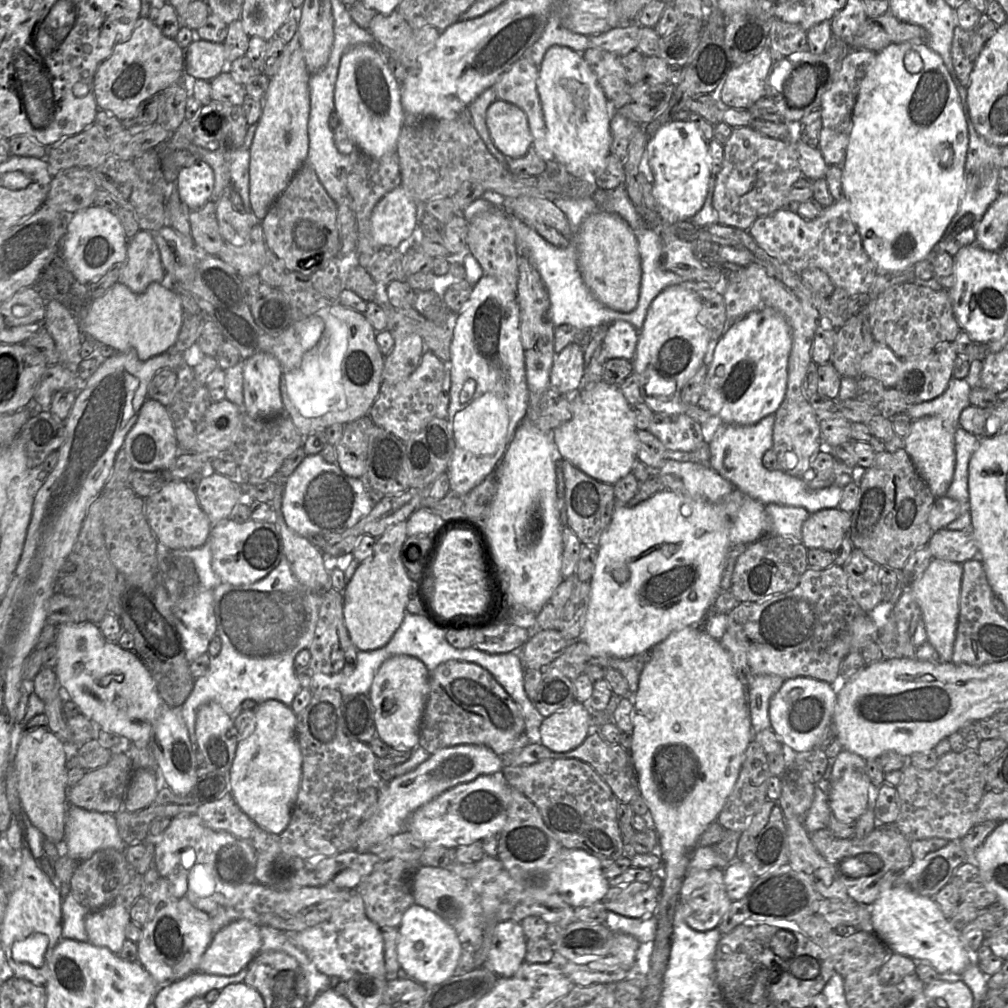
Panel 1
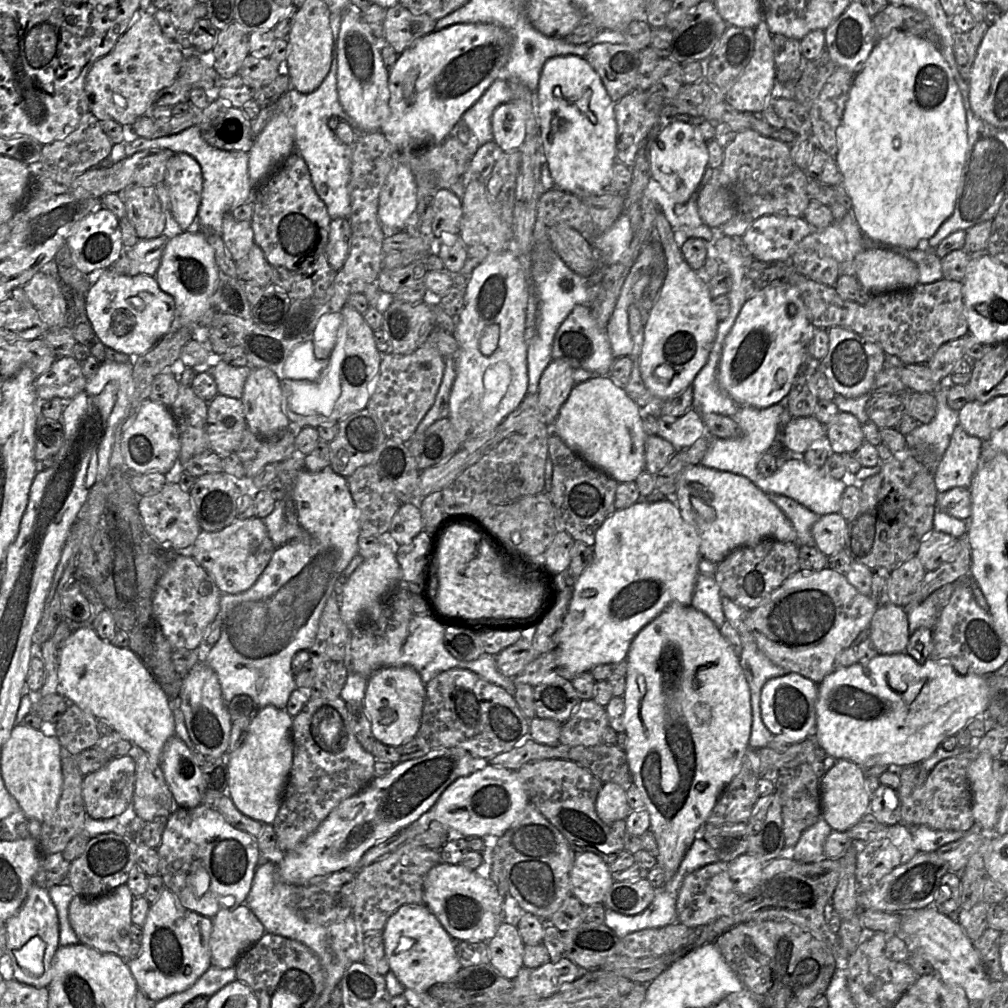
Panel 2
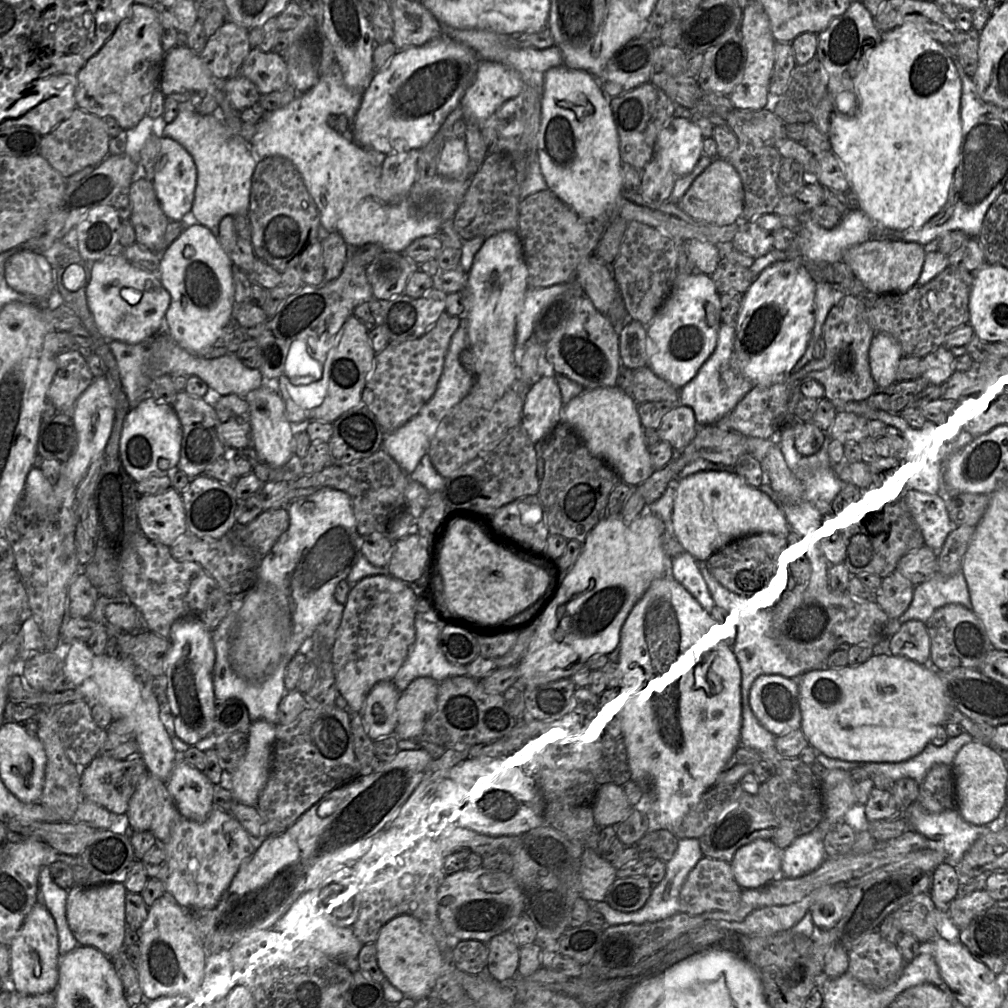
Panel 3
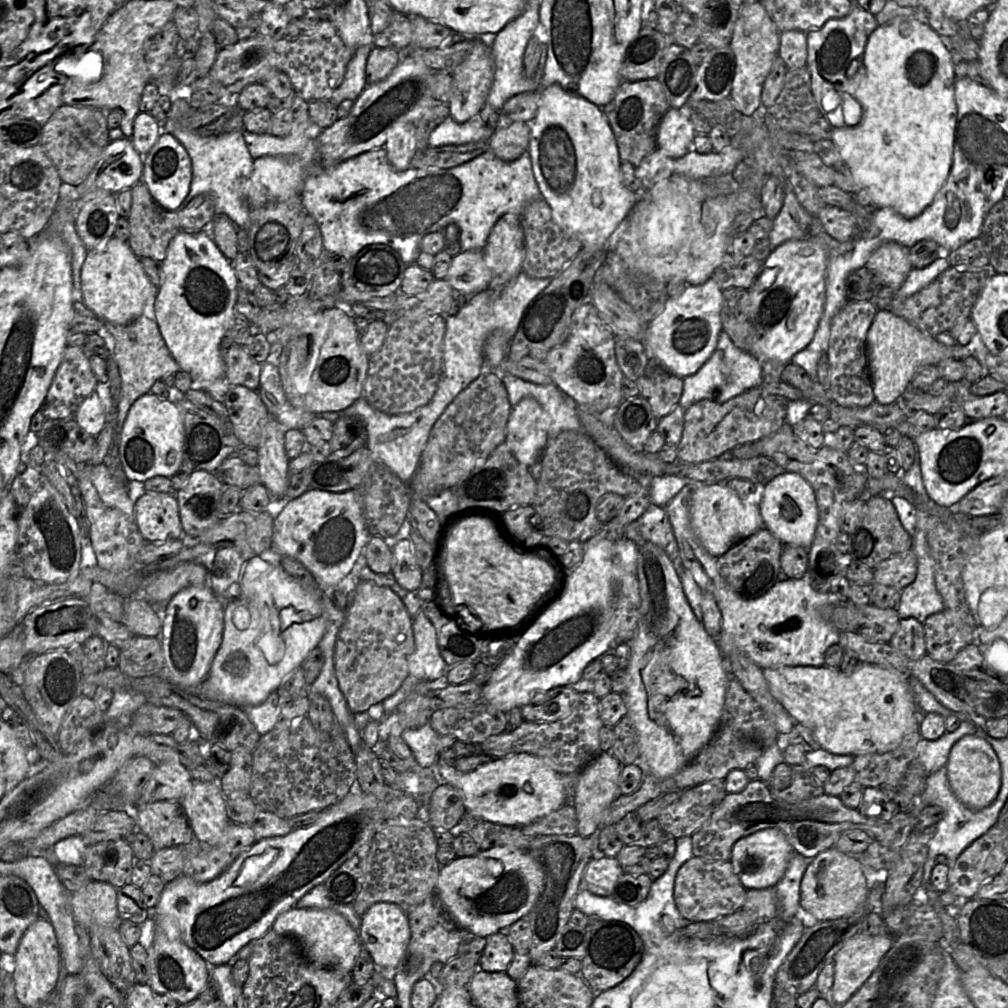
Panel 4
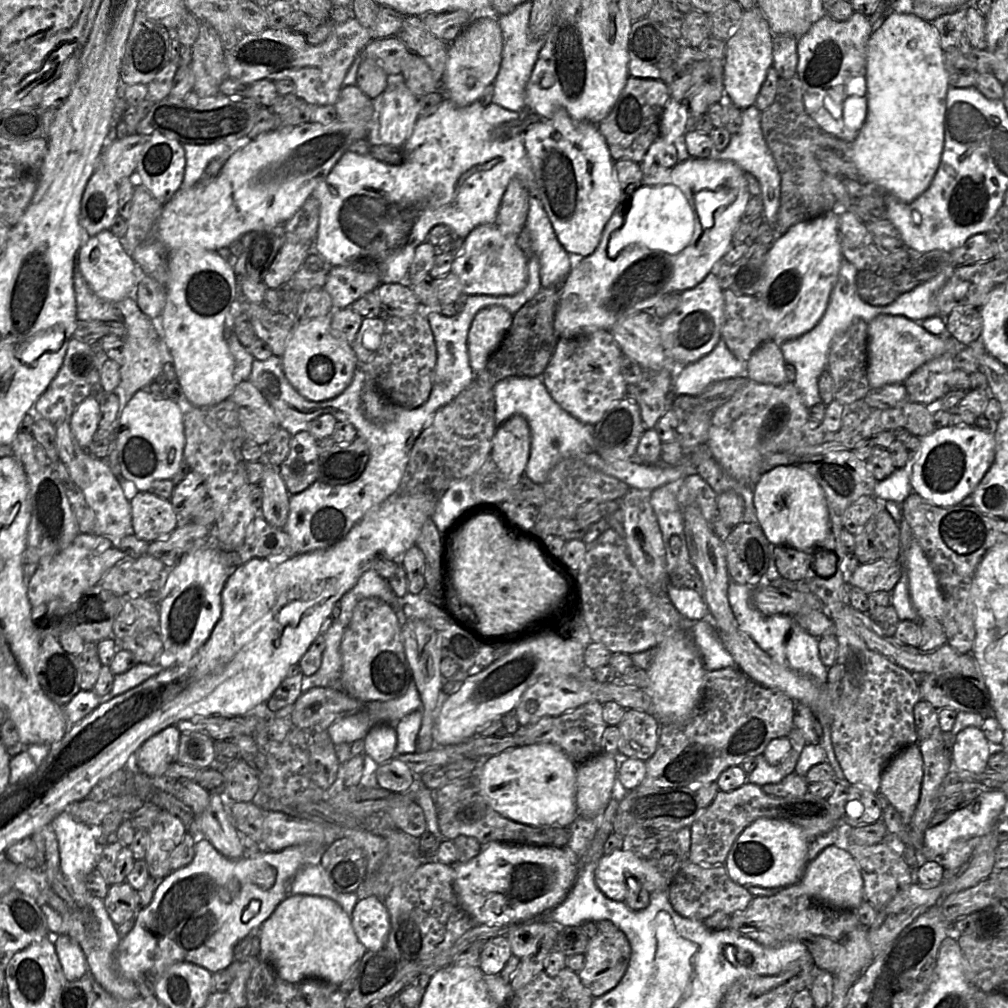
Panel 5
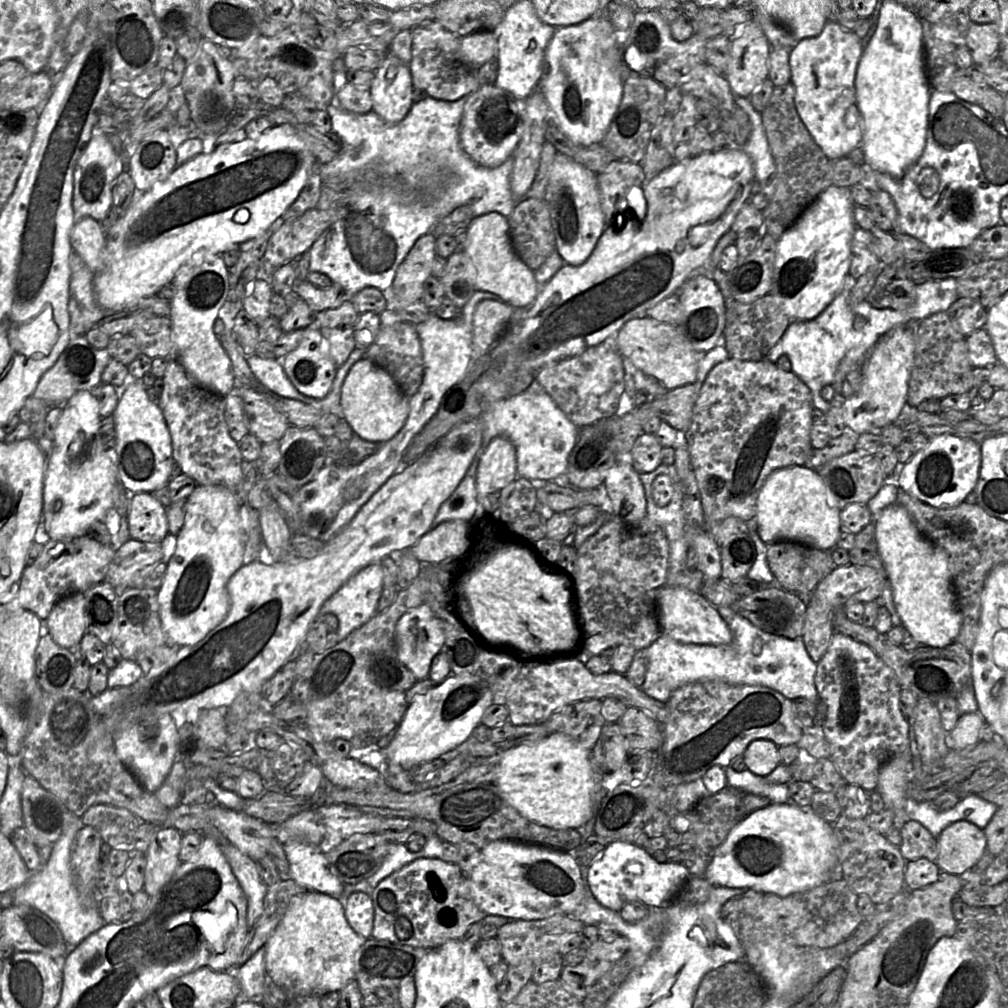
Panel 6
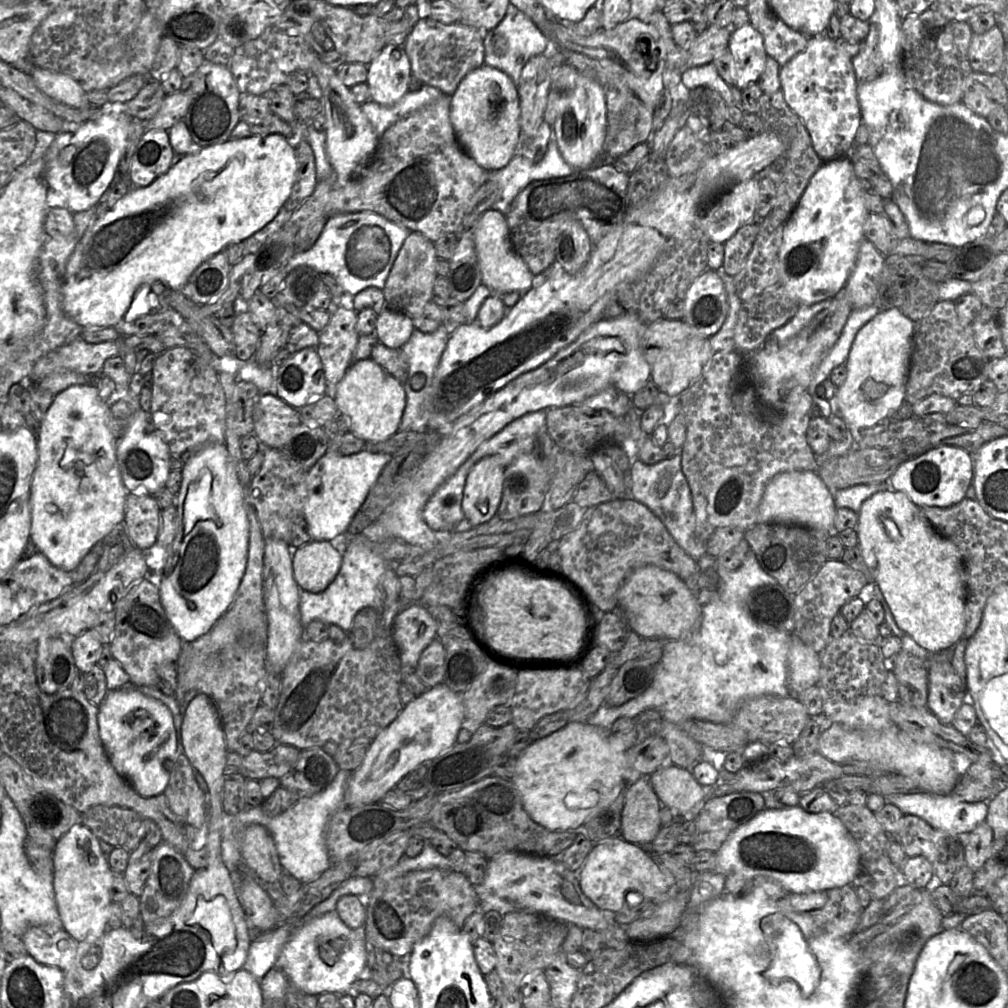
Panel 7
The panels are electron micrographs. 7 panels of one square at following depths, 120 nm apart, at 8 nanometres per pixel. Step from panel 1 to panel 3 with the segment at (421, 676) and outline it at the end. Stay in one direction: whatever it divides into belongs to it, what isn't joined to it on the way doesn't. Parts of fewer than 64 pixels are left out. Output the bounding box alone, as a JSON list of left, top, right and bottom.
[361,680,401,741]

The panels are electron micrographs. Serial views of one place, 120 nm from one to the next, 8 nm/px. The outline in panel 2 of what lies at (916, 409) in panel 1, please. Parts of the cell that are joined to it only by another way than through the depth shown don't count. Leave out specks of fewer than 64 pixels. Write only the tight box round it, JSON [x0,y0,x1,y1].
[905,379,958,459]

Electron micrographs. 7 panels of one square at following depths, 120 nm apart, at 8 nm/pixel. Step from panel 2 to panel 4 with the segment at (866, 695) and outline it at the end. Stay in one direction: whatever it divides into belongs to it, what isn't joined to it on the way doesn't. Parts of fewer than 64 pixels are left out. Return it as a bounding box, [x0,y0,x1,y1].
[763,662,922,755]

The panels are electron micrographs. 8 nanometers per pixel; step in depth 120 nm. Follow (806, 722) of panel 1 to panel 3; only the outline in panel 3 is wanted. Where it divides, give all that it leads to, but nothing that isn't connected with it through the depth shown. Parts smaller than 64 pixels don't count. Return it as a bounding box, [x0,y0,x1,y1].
[749,674,801,735]

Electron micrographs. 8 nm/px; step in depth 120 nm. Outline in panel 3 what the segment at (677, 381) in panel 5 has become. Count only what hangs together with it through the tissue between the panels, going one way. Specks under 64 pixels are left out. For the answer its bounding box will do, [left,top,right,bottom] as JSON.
[680,323,755,426]

